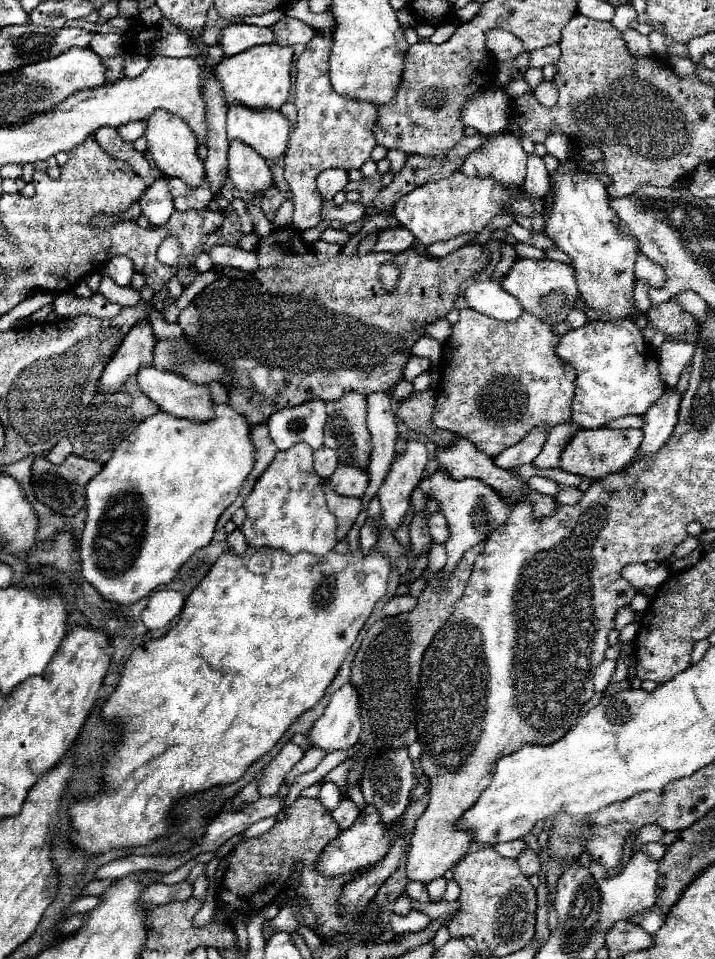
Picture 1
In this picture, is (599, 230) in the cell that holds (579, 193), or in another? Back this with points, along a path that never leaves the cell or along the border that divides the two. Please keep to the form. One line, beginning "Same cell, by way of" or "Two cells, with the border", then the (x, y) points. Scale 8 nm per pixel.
Same cell, by way of (584, 215)

